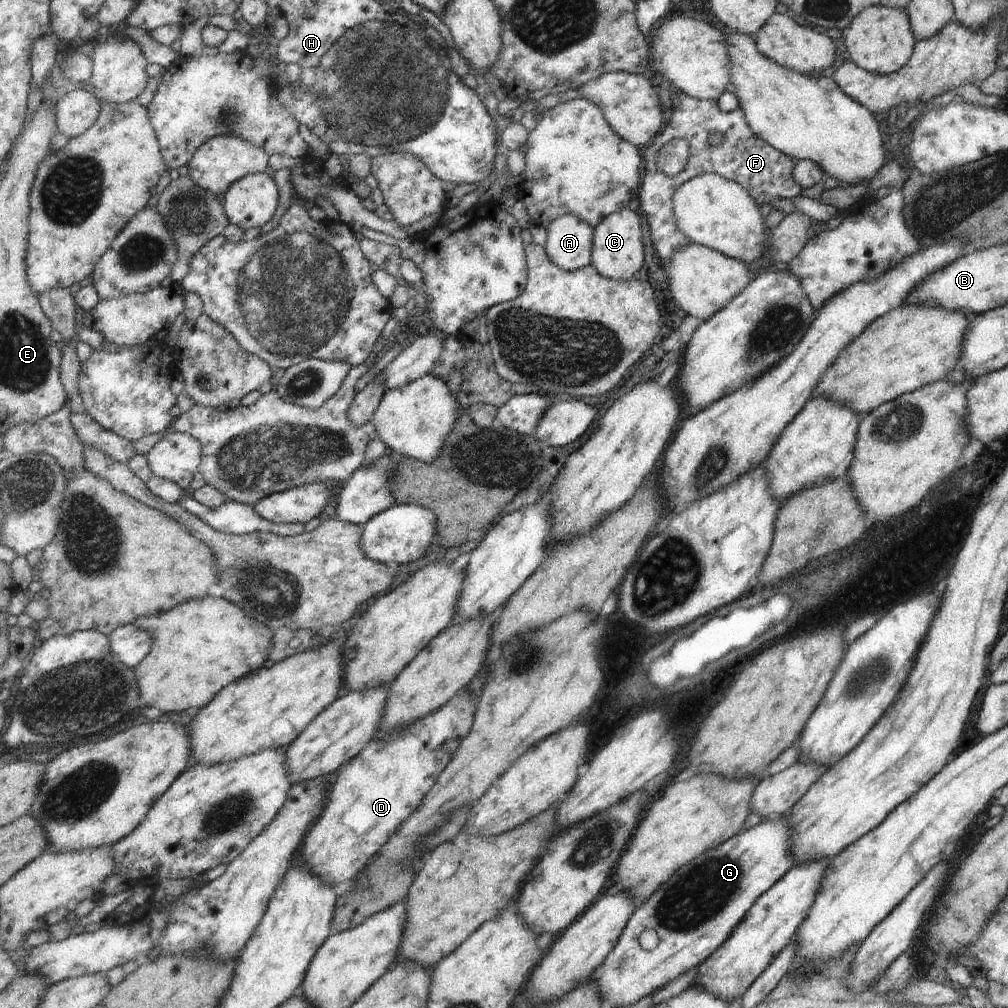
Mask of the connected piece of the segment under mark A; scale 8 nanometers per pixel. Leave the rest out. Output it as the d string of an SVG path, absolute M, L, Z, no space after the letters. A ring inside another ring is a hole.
M575 214L555 218L548 226L546 252L559 268L576 271L592 264L595 227Z

